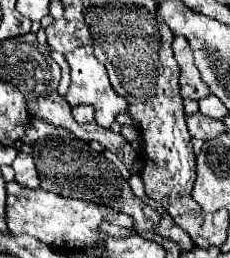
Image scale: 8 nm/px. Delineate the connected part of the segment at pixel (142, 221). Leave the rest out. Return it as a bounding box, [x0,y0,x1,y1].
[33,137,161,233]

